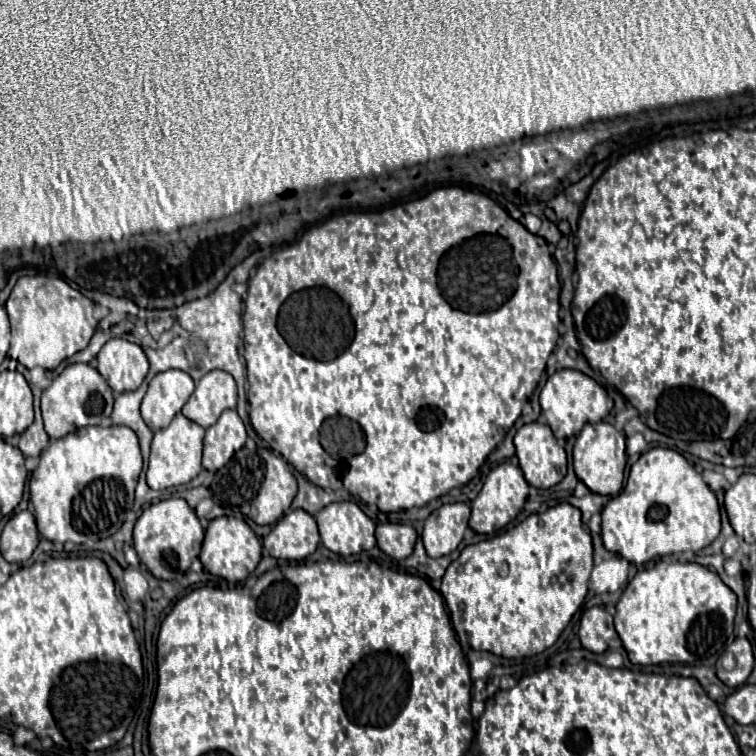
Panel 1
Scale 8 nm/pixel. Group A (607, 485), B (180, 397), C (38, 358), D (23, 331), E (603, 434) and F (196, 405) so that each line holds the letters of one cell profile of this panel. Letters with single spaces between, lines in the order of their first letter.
A E
B
C D
F

